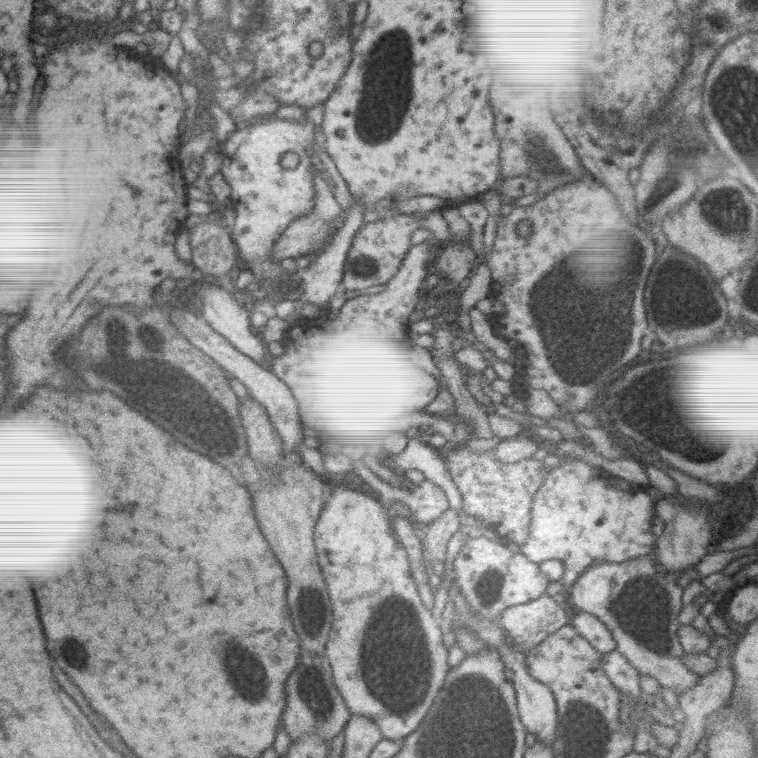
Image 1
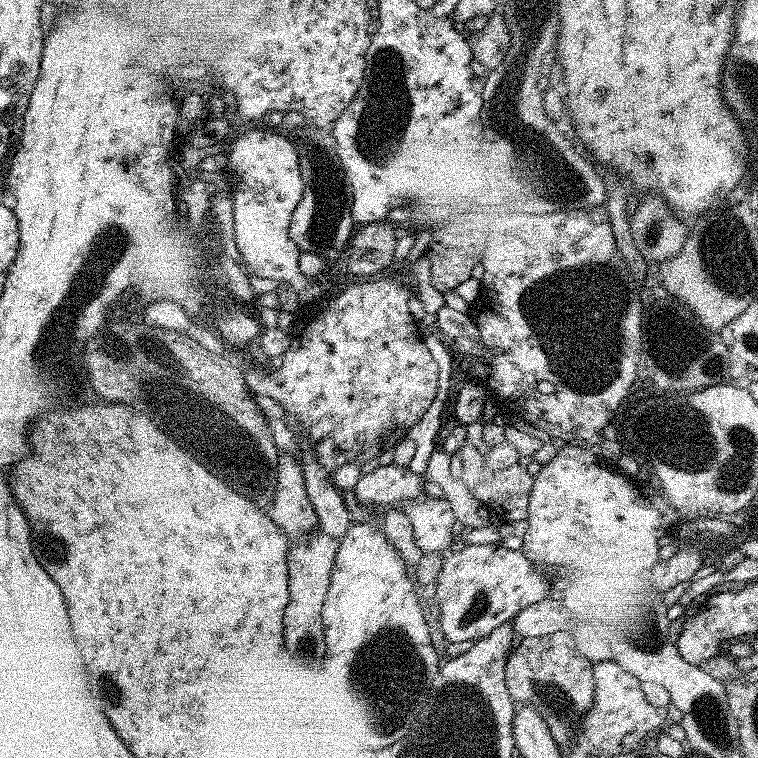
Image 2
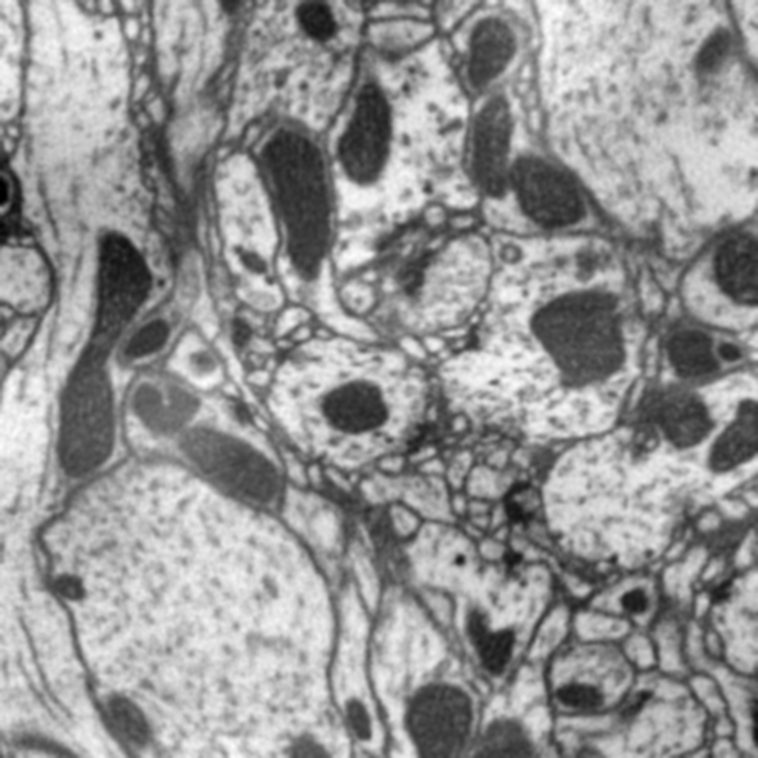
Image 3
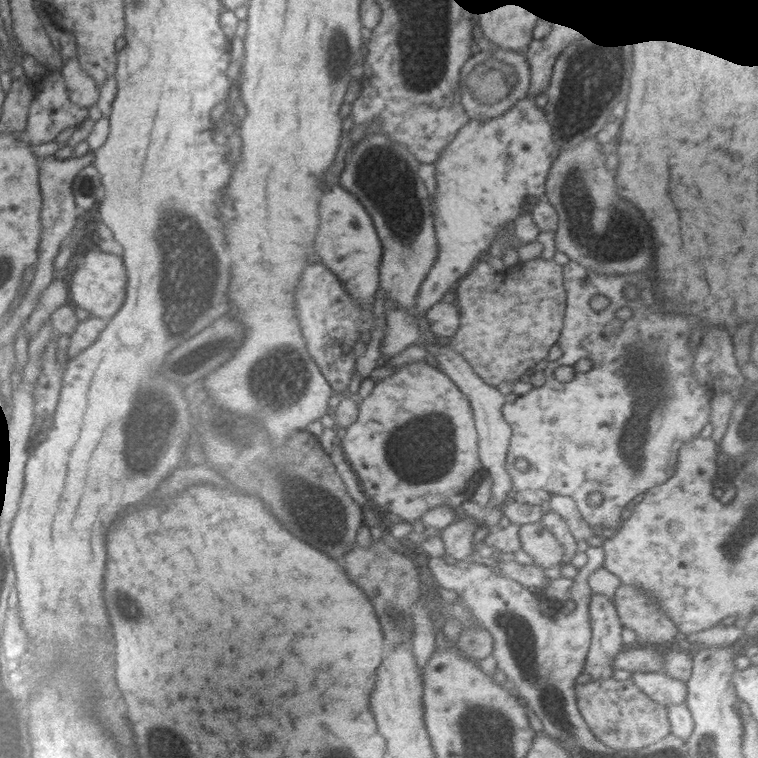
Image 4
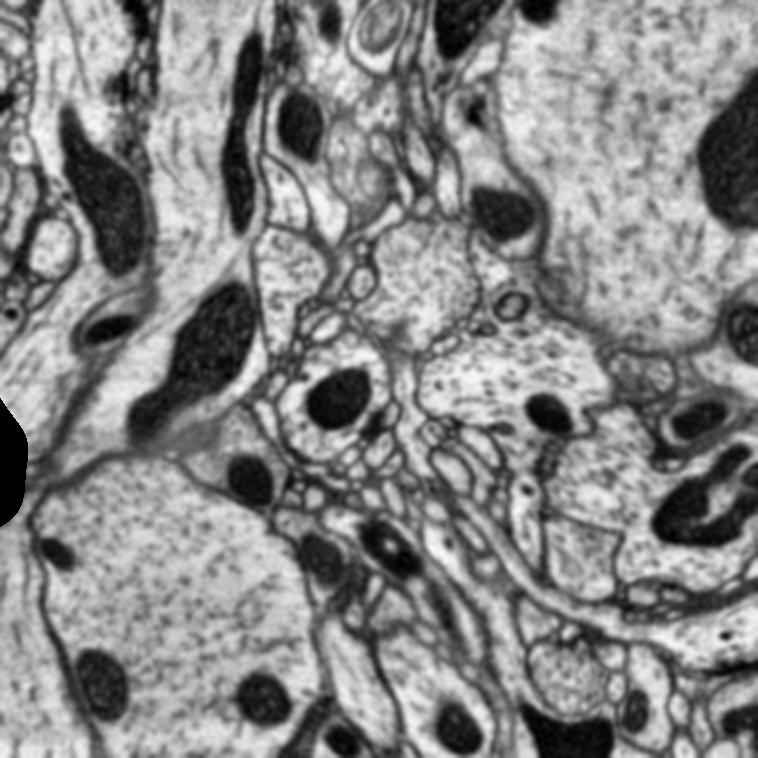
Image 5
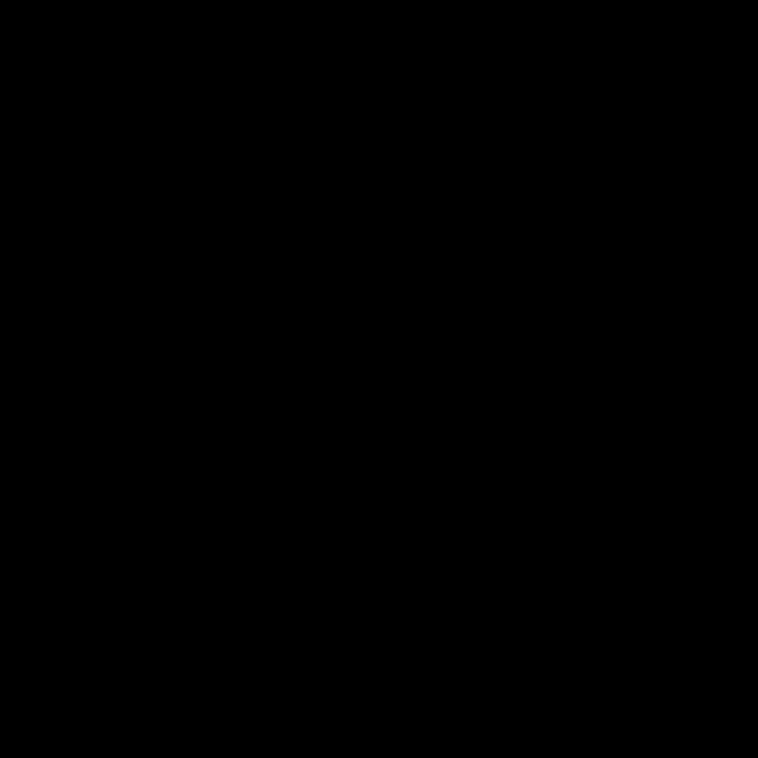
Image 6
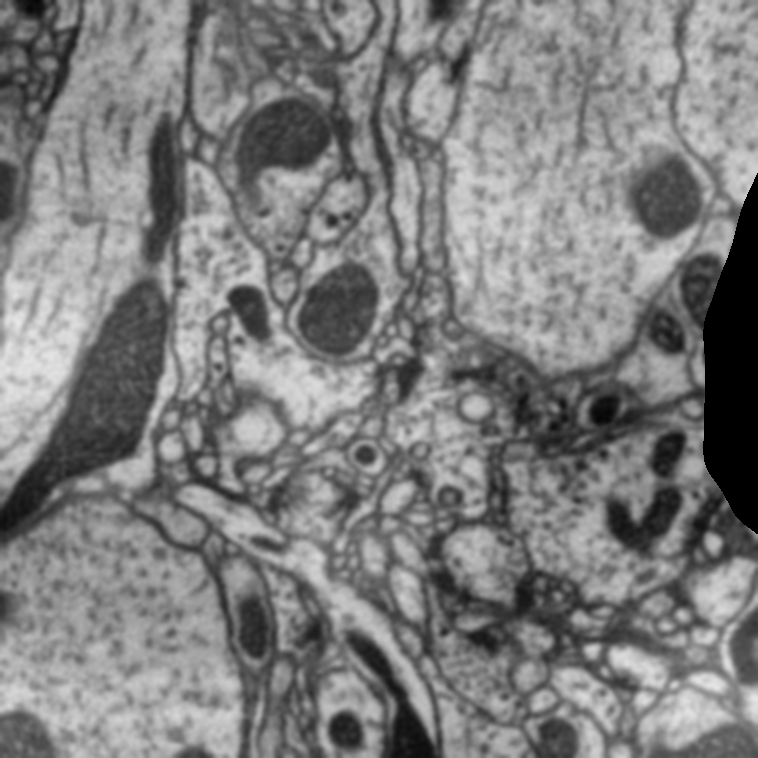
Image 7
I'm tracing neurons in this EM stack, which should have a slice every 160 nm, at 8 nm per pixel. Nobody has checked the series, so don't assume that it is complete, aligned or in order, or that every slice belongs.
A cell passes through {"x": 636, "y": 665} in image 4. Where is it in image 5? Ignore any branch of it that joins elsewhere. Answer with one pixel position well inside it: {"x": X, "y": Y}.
{"x": 530, "y": 621}

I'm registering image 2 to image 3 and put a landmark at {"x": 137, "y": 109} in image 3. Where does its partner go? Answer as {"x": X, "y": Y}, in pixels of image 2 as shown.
{"x": 154, "y": 75}

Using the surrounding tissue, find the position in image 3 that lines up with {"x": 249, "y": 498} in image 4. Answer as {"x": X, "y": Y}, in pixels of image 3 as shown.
{"x": 188, "y": 481}

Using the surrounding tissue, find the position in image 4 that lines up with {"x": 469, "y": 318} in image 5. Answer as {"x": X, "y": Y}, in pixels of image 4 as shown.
{"x": 558, "y": 355}

